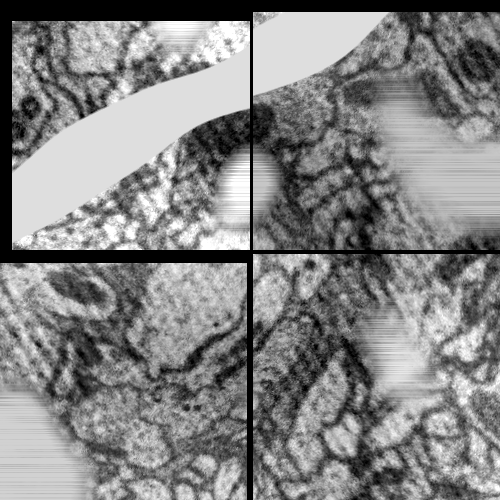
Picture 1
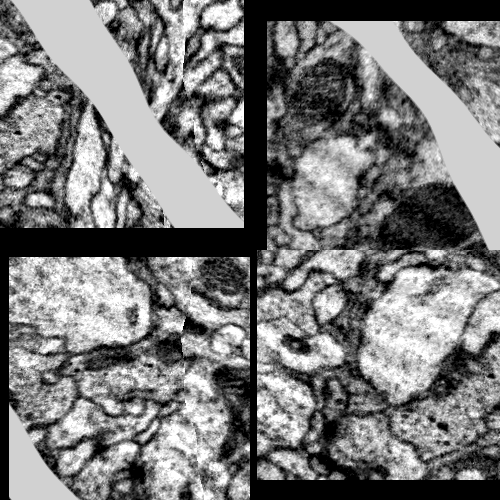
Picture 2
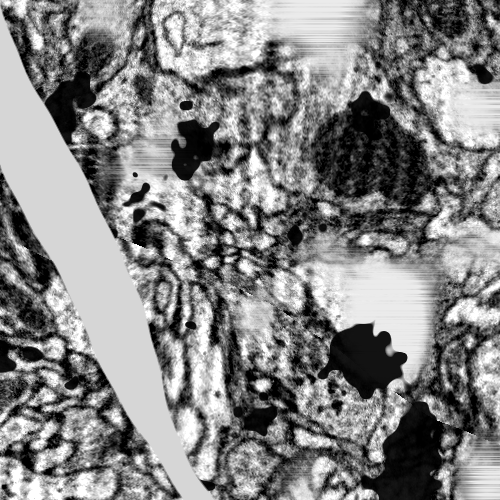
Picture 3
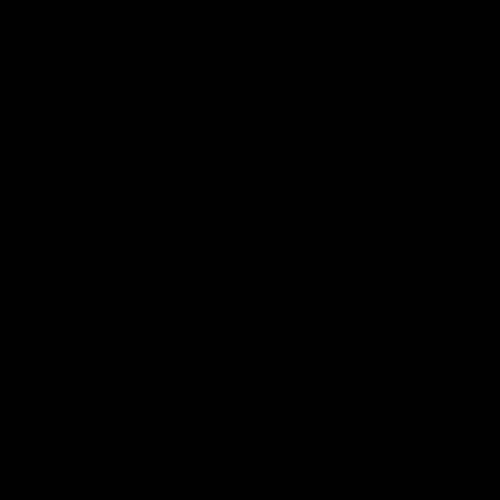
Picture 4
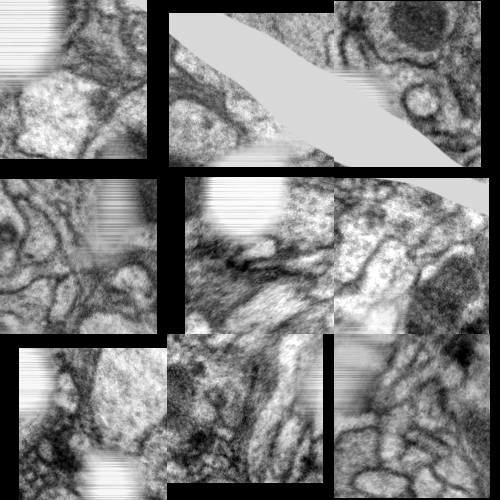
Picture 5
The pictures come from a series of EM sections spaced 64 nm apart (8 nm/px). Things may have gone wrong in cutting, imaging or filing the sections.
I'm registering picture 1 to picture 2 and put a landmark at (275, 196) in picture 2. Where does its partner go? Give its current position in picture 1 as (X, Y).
(49, 28)

